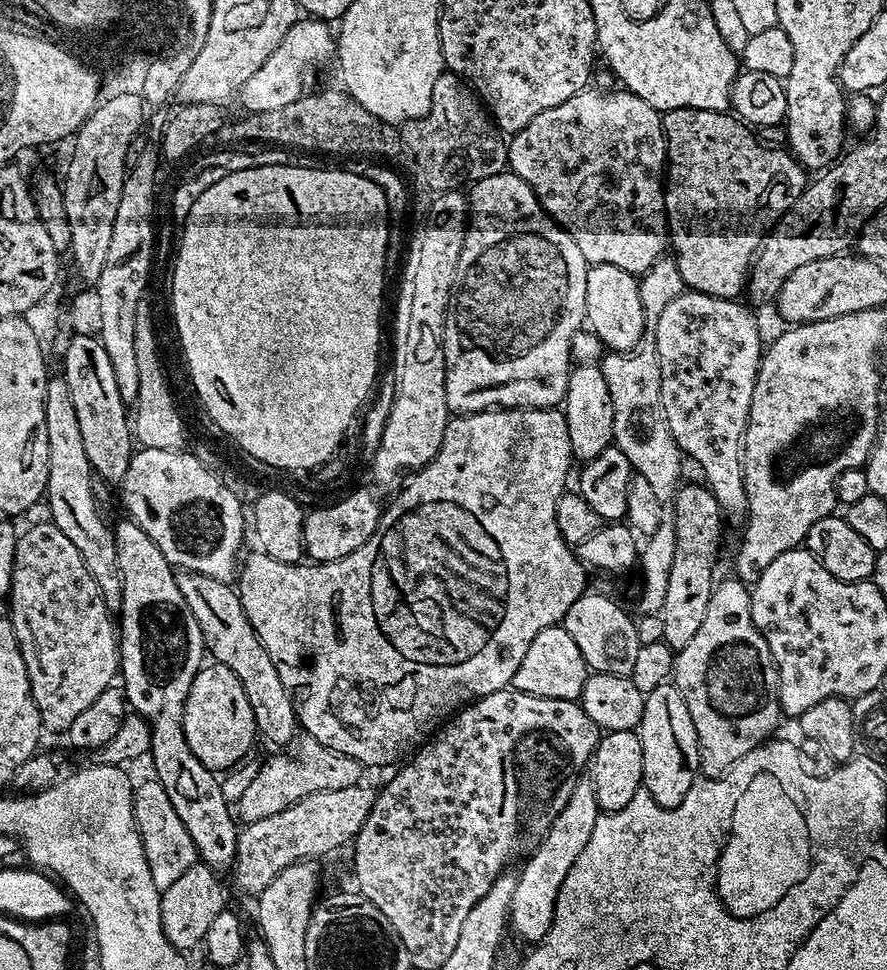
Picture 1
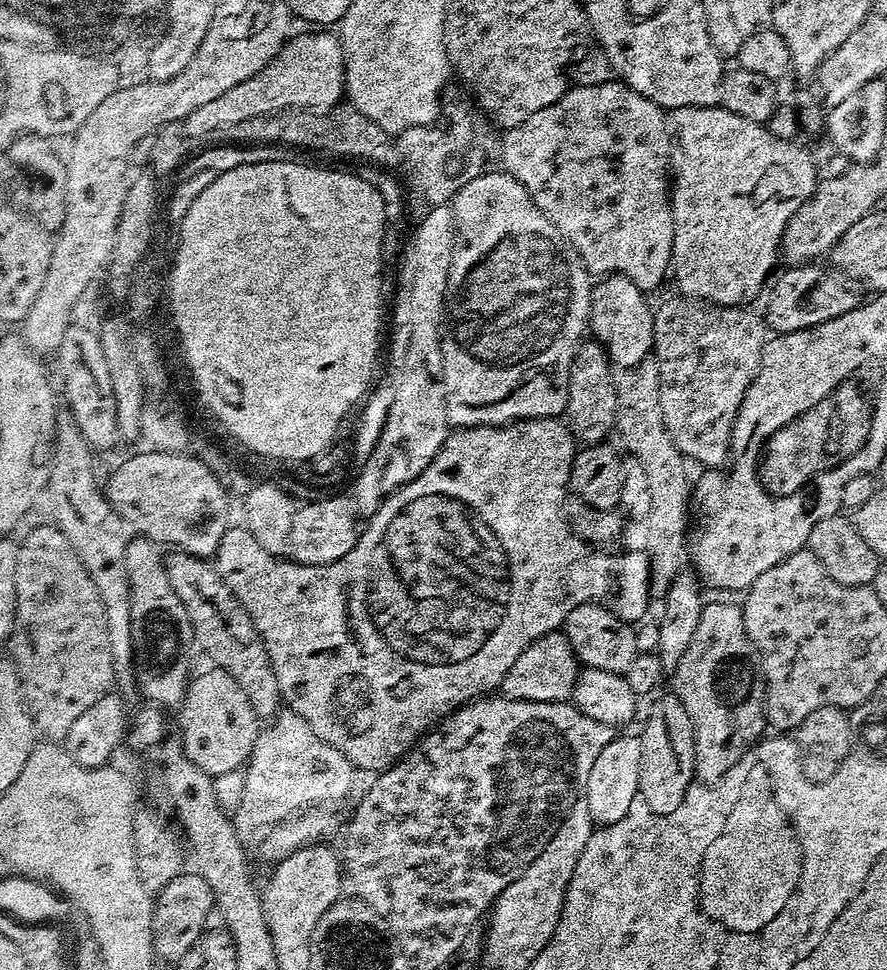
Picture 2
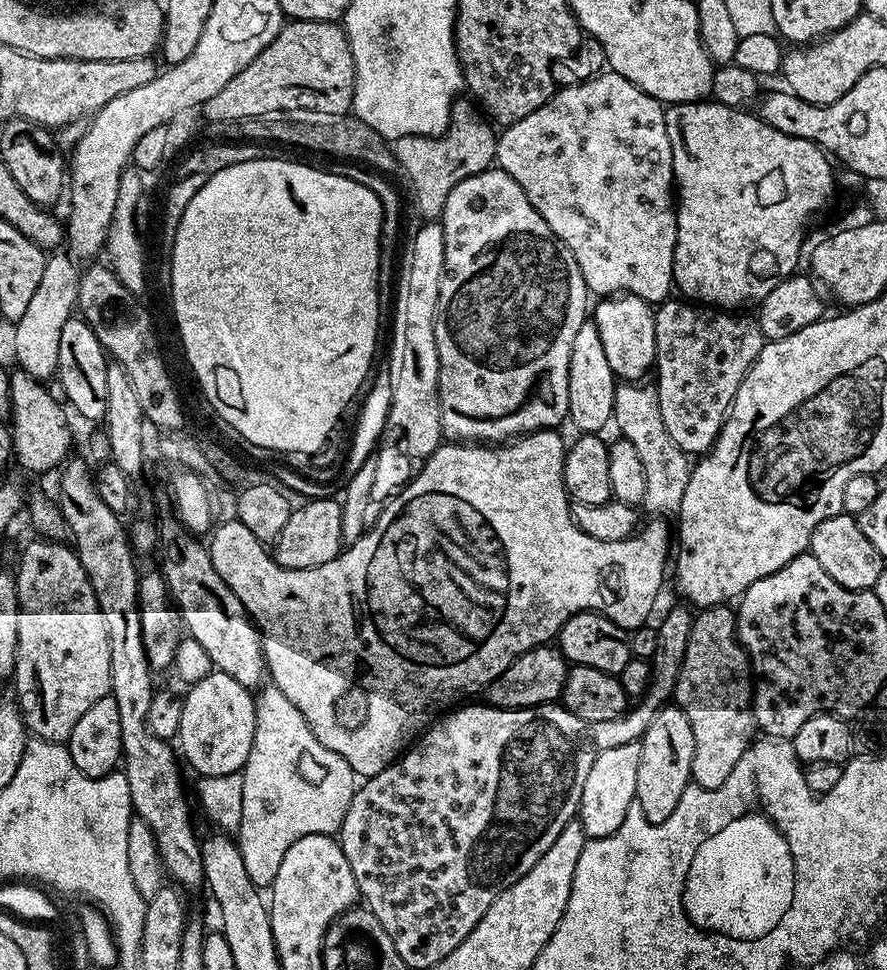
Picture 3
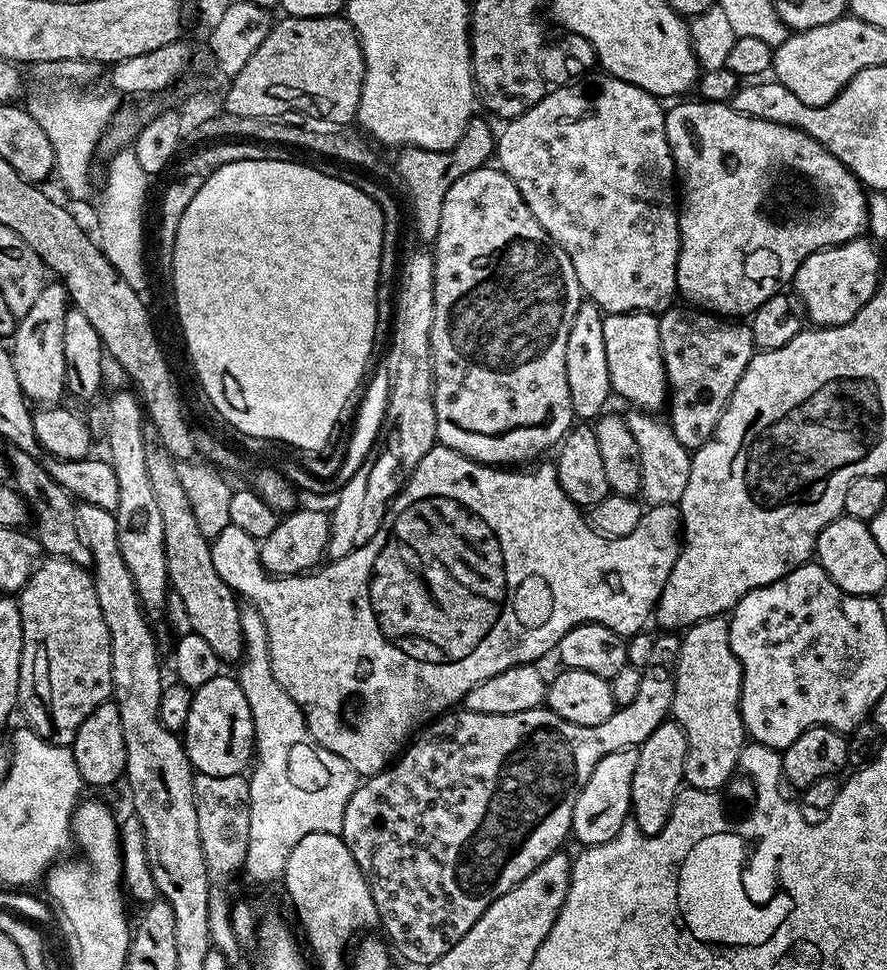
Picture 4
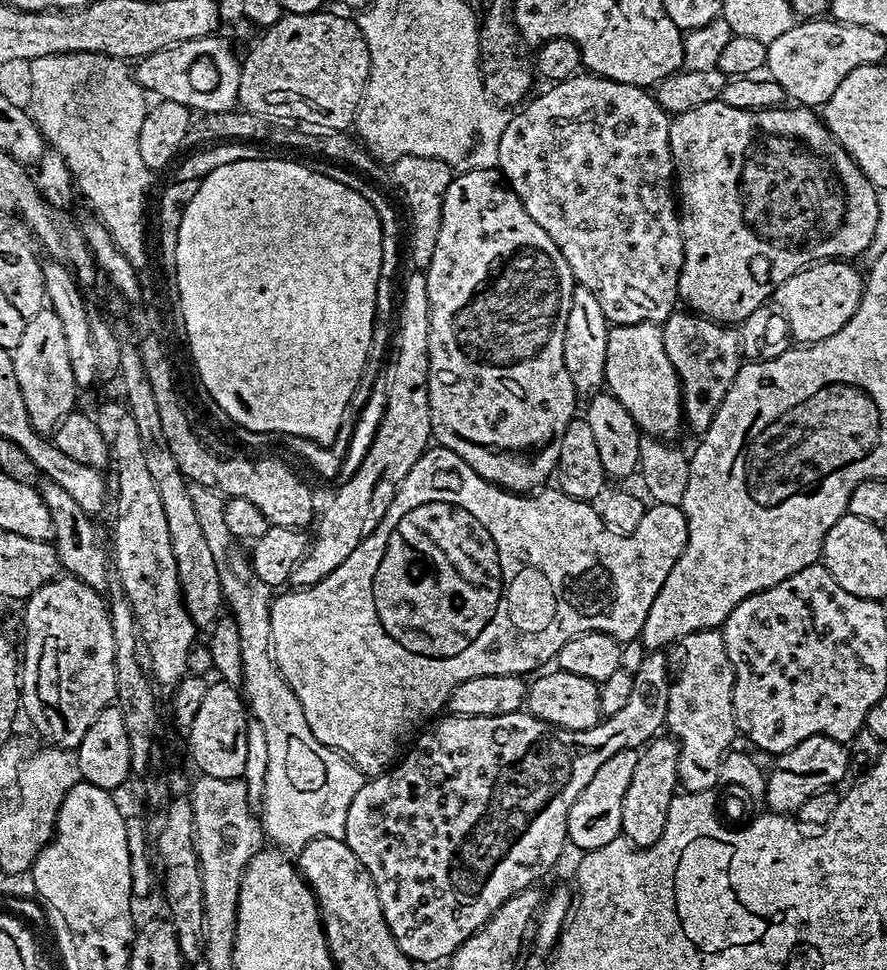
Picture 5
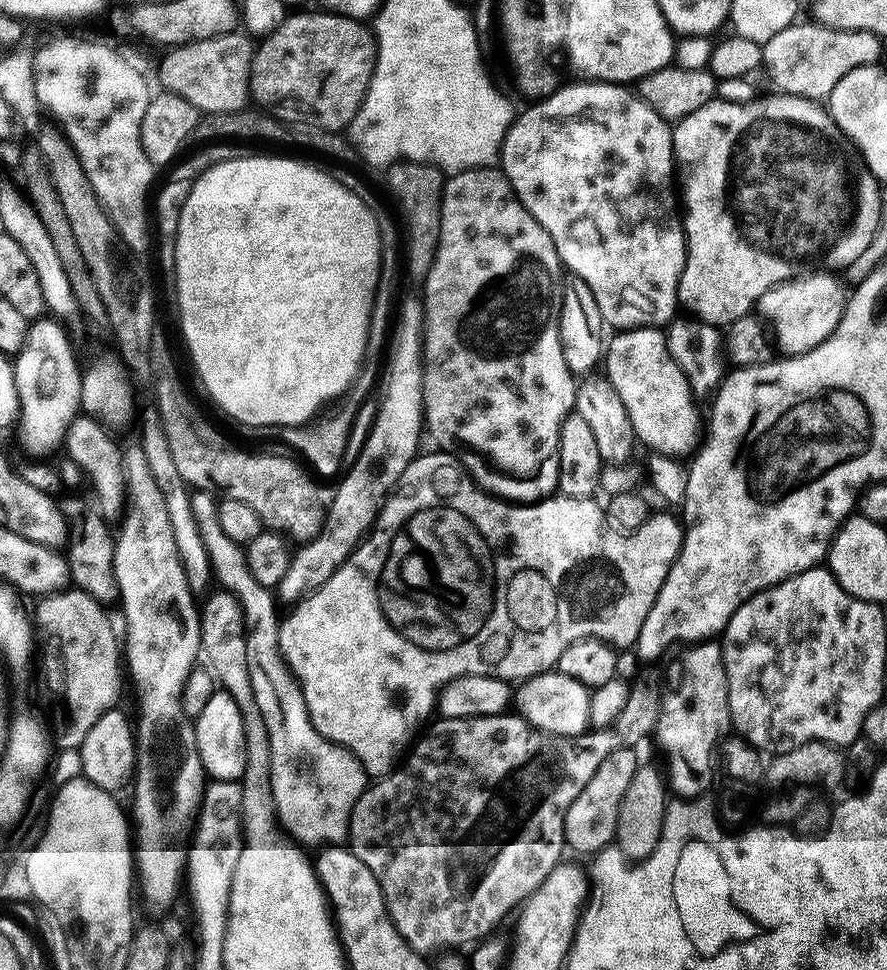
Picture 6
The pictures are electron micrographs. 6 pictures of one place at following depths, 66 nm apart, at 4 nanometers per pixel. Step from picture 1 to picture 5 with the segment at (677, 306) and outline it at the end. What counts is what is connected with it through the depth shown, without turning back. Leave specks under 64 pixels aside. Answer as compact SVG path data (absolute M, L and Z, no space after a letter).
M673 310L662 325L662 342L666 346L666 358L674 366L680 379L680 399L684 401L686 428L695 434L710 430L722 398L730 390L742 363L740 336L732 326L717 324L707 316L691 310Z

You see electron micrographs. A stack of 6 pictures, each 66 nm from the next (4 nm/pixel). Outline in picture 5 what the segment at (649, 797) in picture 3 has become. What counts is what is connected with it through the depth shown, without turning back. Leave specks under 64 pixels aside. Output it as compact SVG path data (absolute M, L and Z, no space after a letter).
M661 734L648 741L640 752L638 766L634 766L634 775L630 777L630 786L626 790L626 798L622 798L620 827L623 839L637 850L654 846L654 842L662 838L662 830L666 830L670 802L678 792L679 753L677 741L668 734Z

